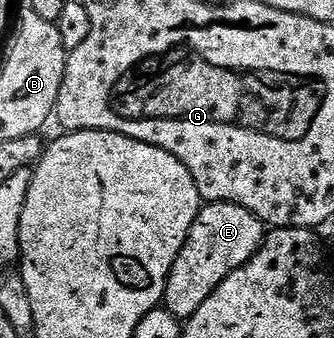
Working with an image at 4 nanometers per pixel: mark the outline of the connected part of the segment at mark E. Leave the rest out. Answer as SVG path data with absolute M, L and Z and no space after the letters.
M220 201L204 204L185 239L185 247L181 247L181 255L177 255L177 259L173 263L173 271L169 275L163 292L162 304L175 317L180 319L192 317L197 311L197 307L201 307L201 303L205 303L205 299L209 299L209 295L213 295L213 291L217 291L217 287L230 273L237 271L245 263L249 263L249 259L253 259L253 255L263 246L264 236L263 222L258 221L245 207Z

